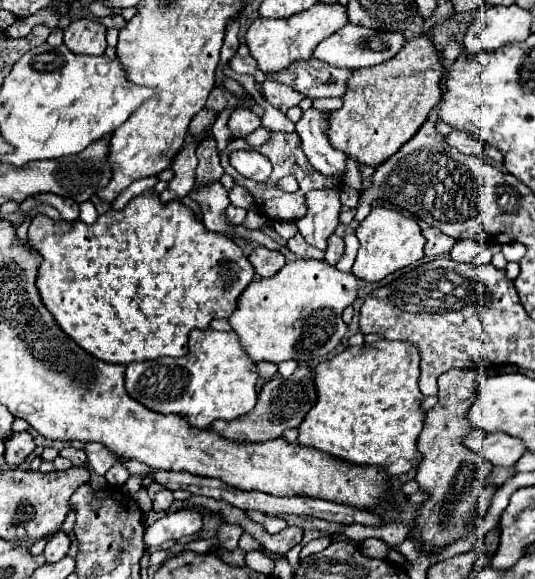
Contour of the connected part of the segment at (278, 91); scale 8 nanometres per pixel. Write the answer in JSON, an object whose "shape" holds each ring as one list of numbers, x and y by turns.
{"shape":[[265,80,259,92,271,106,275,106,281,112,287,112,291,106,297,106,303,100,303,94,299,94,297,90,271,80]]}

